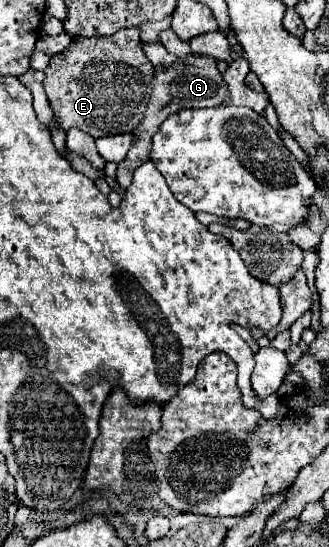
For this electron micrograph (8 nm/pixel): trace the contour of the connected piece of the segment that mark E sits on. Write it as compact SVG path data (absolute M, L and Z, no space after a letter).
M136 28L100 38L72 38L62 52L50 58L44 72L44 90L54 110L50 128L62 126L66 132L80 128L94 138L132 132L142 120L154 80L154 66L142 52Z

